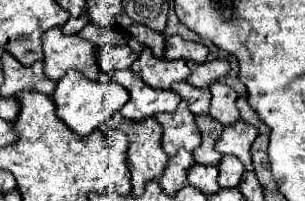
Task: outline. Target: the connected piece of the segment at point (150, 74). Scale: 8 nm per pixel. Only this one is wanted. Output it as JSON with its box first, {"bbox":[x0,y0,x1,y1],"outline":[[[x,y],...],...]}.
{"bbox":[130,48,190,90],"outline":[[[144,48],[140,58],[130,68],[156,90],[170,90],[174,82],[184,82],[190,74],[184,60],[160,60],[154,58],[148,48]]]}

